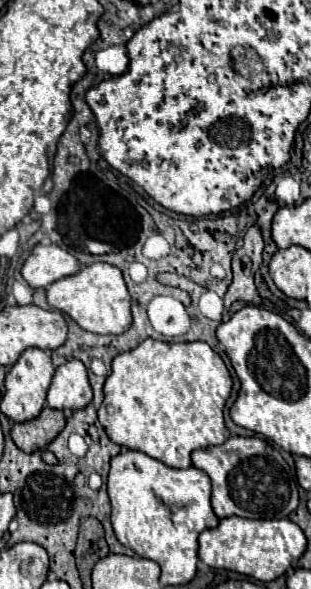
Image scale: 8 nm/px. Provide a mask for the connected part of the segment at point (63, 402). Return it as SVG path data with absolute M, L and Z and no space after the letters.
M71 358L57 368L47 394L47 406L55 410L81 410L91 402L91 398L93 392L87 380L87 368L81 360Z

